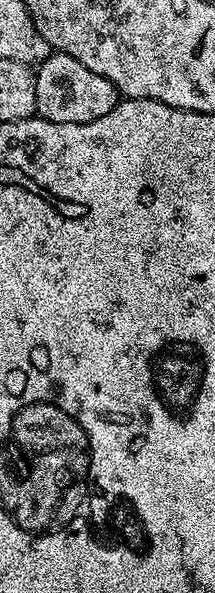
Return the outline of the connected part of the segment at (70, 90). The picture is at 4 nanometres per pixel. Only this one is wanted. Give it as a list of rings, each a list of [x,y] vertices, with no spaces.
[[[53,51],[45,60],[40,61],[35,69],[36,74],[36,115],[41,120],[50,122],[94,122],[94,118],[102,118],[102,114],[110,114],[122,97],[120,91],[102,74],[94,74],[94,70],[86,70],[78,58],[70,58],[70,54]]]

